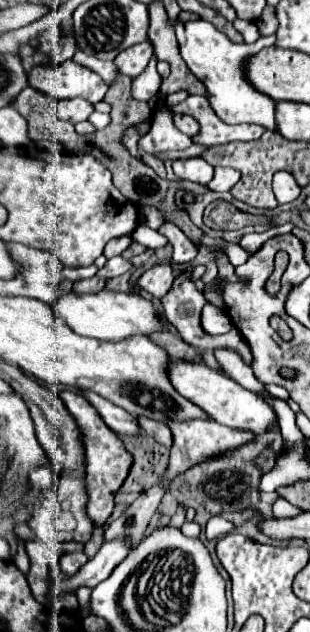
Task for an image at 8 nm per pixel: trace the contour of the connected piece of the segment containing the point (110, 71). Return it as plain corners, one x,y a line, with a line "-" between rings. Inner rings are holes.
80,49
74,53
72,61
80,63
80,65
84,65
84,67
88,67
88,69
92,69
94,73
98,73
98,75
104,79
106,85
112,85
114,79
116,79
116,65
114,65
114,61
100,61
100,59
96,59
96,57
86,55
86,53
80,51

